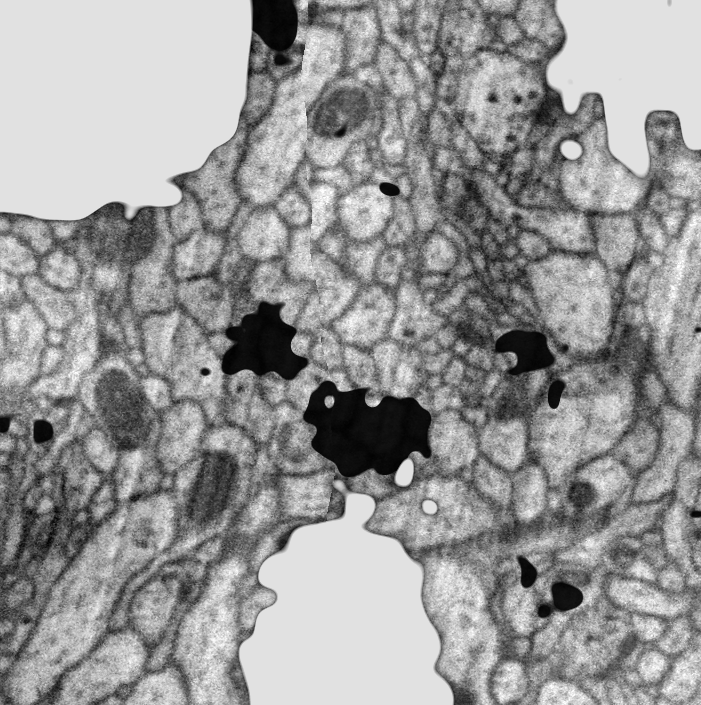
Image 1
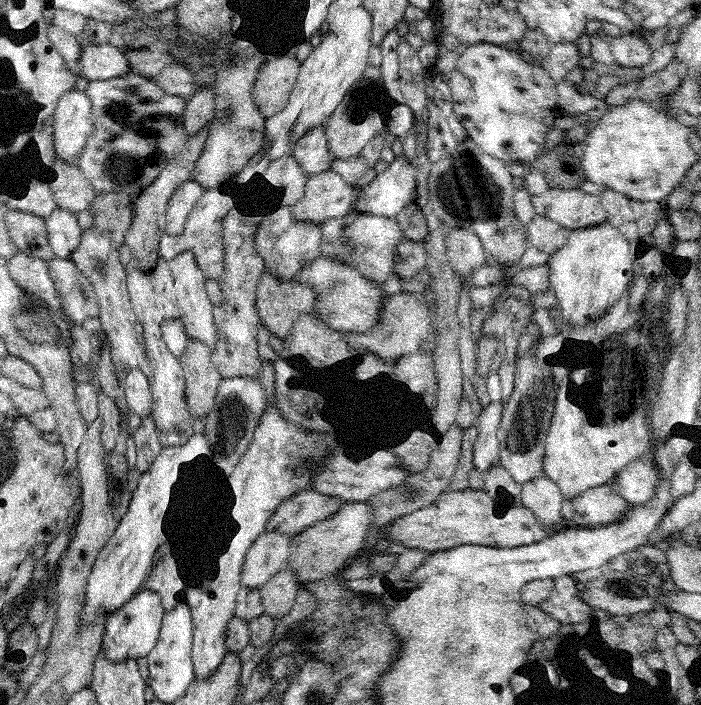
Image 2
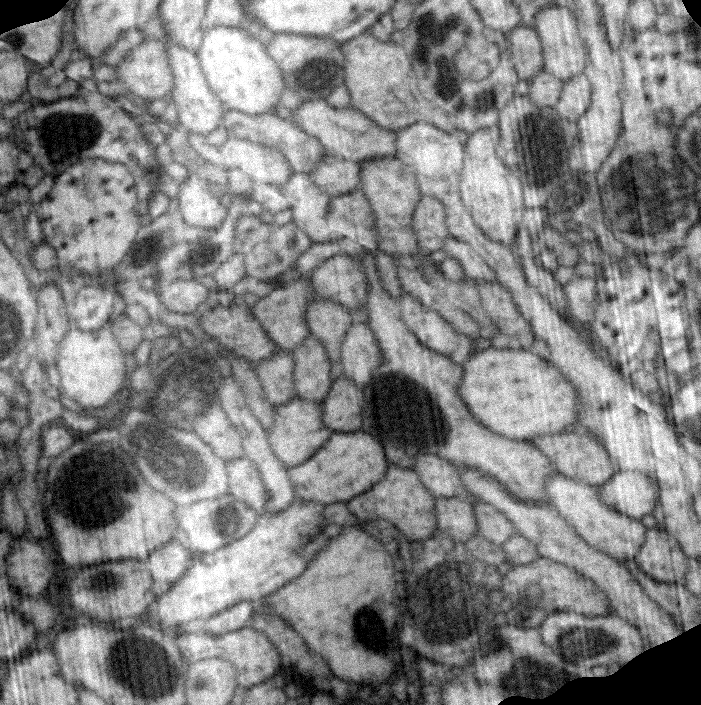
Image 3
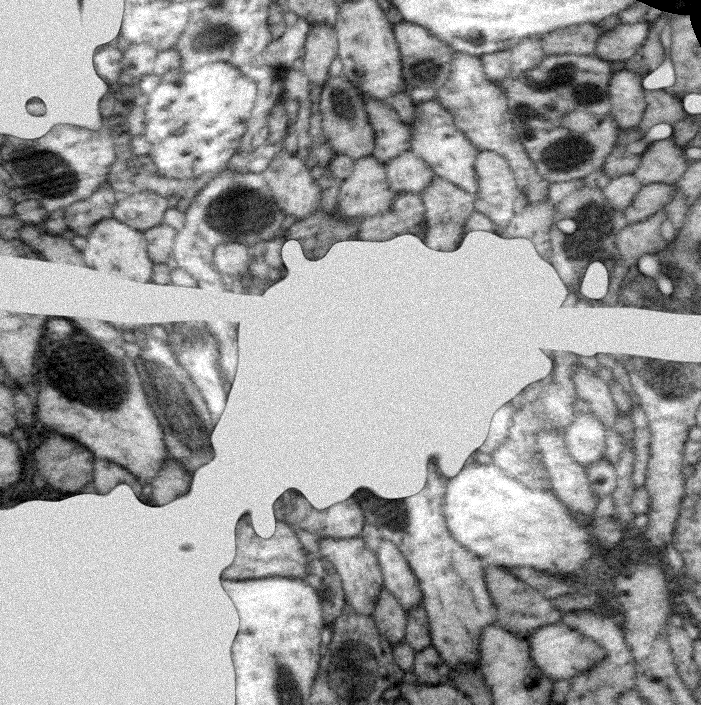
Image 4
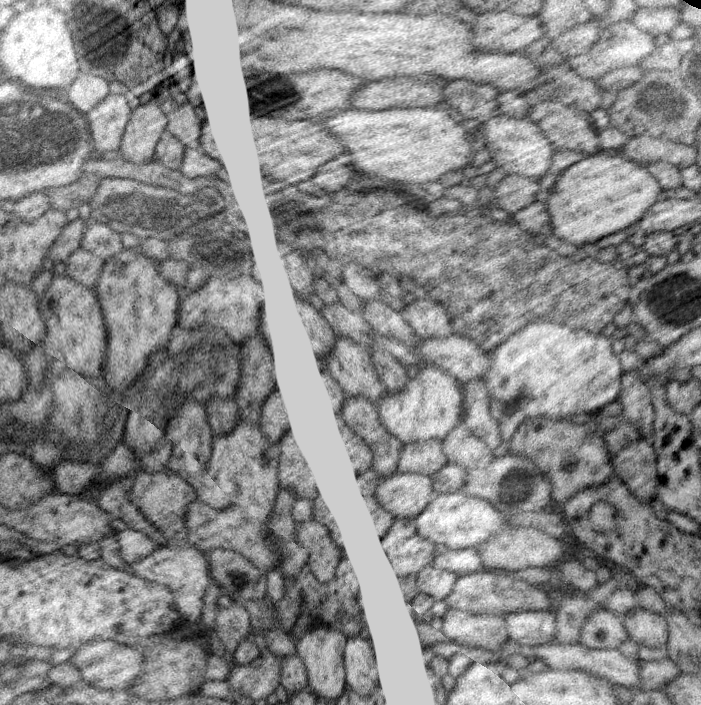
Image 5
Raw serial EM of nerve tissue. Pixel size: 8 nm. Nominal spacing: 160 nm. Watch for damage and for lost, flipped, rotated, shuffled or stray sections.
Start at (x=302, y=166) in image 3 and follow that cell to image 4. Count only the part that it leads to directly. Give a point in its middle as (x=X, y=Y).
(x=391, y=138)

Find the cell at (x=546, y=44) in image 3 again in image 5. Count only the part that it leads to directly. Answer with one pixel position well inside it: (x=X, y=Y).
(x=293, y=674)

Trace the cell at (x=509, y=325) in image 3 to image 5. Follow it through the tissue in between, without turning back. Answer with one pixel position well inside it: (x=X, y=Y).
(x=163, y=496)

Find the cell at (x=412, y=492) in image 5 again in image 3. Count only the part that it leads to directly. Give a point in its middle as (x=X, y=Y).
(x=335, y=177)

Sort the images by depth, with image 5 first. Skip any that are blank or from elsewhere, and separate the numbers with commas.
5, 1, 2, 4, 3

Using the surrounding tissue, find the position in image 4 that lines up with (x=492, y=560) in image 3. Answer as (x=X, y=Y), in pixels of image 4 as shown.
(x=394, y=652)

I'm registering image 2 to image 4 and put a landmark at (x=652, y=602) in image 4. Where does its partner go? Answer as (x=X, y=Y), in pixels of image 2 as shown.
(x=90, y=567)

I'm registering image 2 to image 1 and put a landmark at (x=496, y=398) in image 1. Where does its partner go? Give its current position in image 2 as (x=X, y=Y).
(x=506, y=430)

